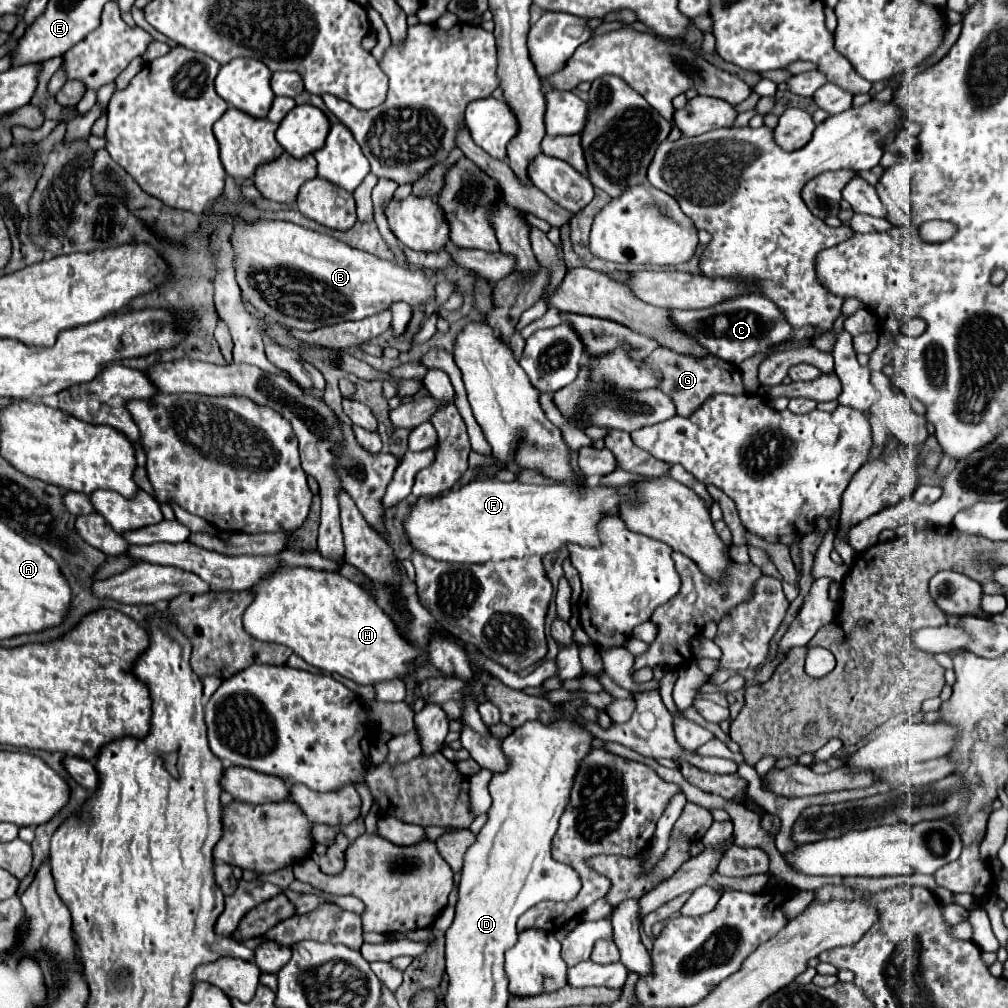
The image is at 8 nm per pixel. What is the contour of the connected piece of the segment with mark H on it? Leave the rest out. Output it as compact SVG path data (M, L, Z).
M284 568L284 570L276 570L276 572L272 572L272 576L268 576L268 580L262 580L260 584L256 584L254 586L254 590L256 590L256 600L246 608L246 612L244 612L244 628L246 628L246 632L250 632L254 638L258 638L258 640L264 640L264 642L276 642L276 644L284 644L284 646L288 646L288 648L292 648L294 650L294 654L298 654L302 660L306 660L310 666L316 666L316 668L320 668L320 670L324 670L324 672L328 672L328 674L340 674L340 676L344 676L344 678L348 678L348 680L352 680L352 682L356 682L356 684L370 684L370 686L374 686L374 684L378 684L378 682L388 682L388 680L404 680L404 678L408 678L408 676L412 676L414 674L414 662L420 658L420 648L416 648L406 636L402 636L400 634L400 630L396 628L396 624L390 620L390 616L388 614L384 614L384 610L380 608L380 606L376 606L376 600L362 588L362 586L358 586L358 584L354 584L354 582L350 582L348 578L344 578L342 574L338 574L338 572L316 572L316 570L306 570L306 568Z

